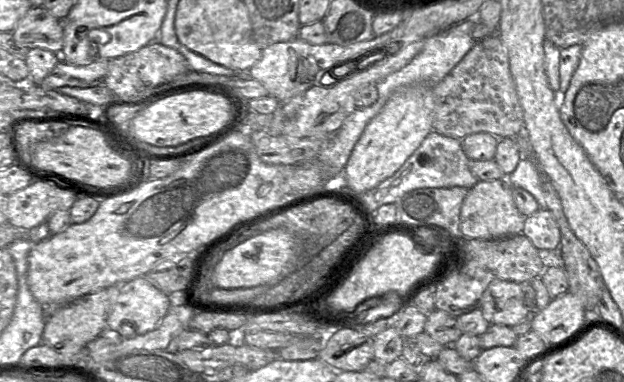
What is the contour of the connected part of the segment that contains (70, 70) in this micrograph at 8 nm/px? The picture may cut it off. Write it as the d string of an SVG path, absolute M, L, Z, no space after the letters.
M60 61L39 84L43 89L58 90L61 87L89 88L103 83L108 61L97 61L87 66L77 66Z

